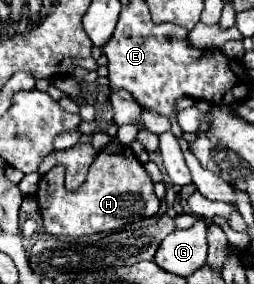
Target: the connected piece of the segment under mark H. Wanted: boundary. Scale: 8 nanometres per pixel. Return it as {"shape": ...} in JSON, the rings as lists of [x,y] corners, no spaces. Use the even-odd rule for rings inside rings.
{"shape":[[[109,143],[105,149],[101,149],[89,167],[85,183],[77,191],[67,191],[63,183],[65,183],[65,167],[57,165],[47,175],[41,177],[39,191],[37,191],[37,203],[39,203],[41,217],[43,217],[43,229],[45,229],[45,233],[55,235],[55,237],[59,237],[59,235],[79,237],[79,235],[93,235],[99,231],[111,231],[111,229],[129,225],[133,221],[151,217],[159,211],[159,199],[153,191],[153,181],[151,181],[149,173],[145,171],[143,163],[133,155],[129,145]]]}

